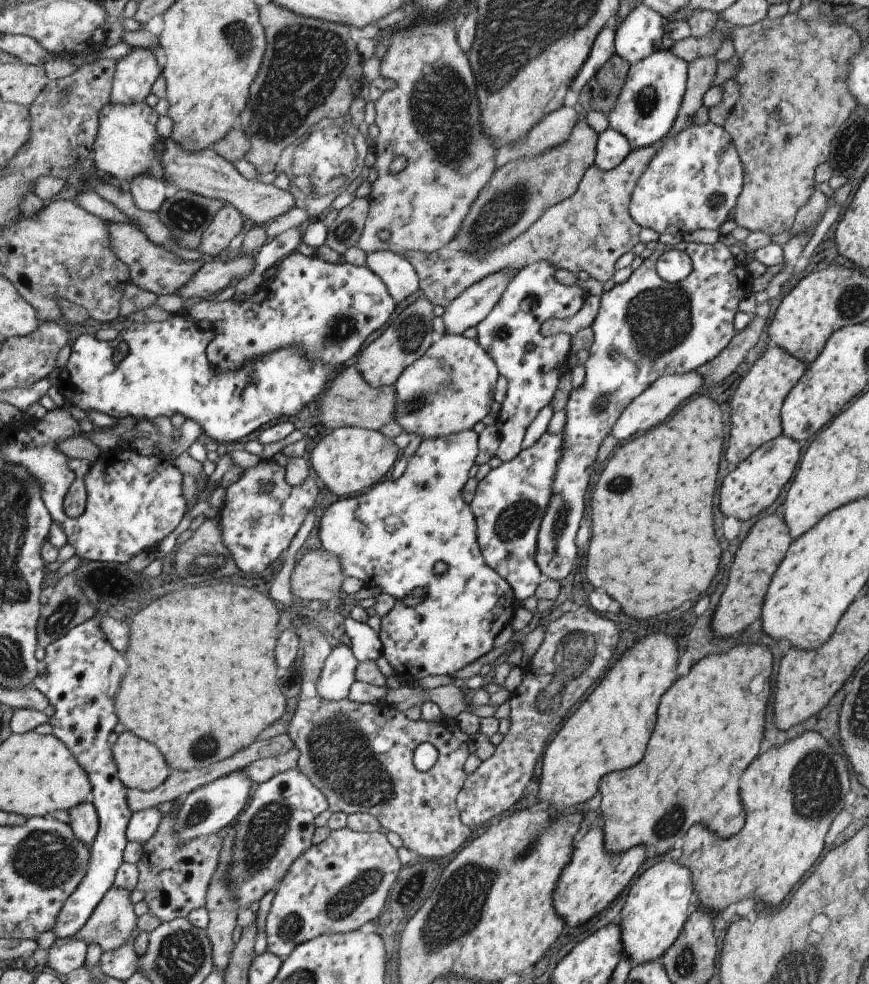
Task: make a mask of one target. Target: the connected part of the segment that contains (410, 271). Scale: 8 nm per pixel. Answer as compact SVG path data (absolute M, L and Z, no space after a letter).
M371 251L366 254L364 266L379 277L394 303L400 303L418 289L416 270L401 254Z

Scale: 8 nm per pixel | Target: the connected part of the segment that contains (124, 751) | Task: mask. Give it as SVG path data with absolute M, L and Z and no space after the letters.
M129 731L117 735L110 751L116 764L116 777L130 788L153 790L171 771L155 746Z

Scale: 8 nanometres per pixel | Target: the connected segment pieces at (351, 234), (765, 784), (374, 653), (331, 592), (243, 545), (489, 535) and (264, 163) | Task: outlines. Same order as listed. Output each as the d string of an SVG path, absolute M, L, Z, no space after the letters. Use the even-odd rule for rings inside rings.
M353 197L351 202L338 210L333 221L328 224L325 245L338 255L342 255L351 246L357 247L368 206L368 199Z
M807 731L777 748L769 748L757 756L739 778L739 798L745 814L742 829L737 834L720 839L714 833L705 832L701 826L693 826L682 838L681 855L676 862L690 871L692 889L698 894L700 908L711 914L721 913L729 903L742 898L751 898L755 905L761 902L763 908L781 905L787 892L819 858L823 836L827 834L833 816L845 809L843 802L849 792L845 760L833 752L819 734Z
M345 617L343 630L349 638L350 649L358 662L375 661L381 656L380 640L367 623Z
M320 547L305 554L290 574L293 598L325 602L332 596L341 596L341 582L345 580L339 559Z
M261 458L257 465L246 468L236 482L232 482L232 485L224 488L225 497L216 518L221 531L221 542L223 546L227 547L237 570L239 569L247 576L263 572L271 562L279 558L279 554L291 544L293 536L295 536L303 518L305 518L305 514L311 509L317 510L315 480L308 475L301 484L289 485L283 475L284 468L282 466L279 466L274 460ZM265 484L271 484L271 490L264 490Z
M562 432L551 435L543 433L535 444L521 449L511 460L501 461L501 464L479 480L470 502L470 511L476 524L476 539L483 555L483 560L512 588L515 600L522 601L533 596L536 586L542 578L538 566L534 563L536 551L536 534L544 510L552 495L551 483L555 474L555 465L562 453Z
M273 2L260 7L257 6L257 12L258 22L264 29L264 38L267 40L267 44L265 44L263 60L260 62L259 74L255 76L255 80L253 80L253 84L251 84L251 88L249 88L246 105L237 118L237 127L243 129L243 132L247 135L248 145L250 146L244 159L253 165L257 174L265 174L273 171L275 162L279 160L279 154L283 152L283 149L305 138L308 135L309 128L316 122L319 122L321 118L331 118L331 120L334 121L341 121L343 119L343 116L348 113L352 100L357 97L360 92L362 85L360 76L362 73L361 67L363 60L355 48L355 42L353 42L351 36L349 36L349 28L347 28L347 26L339 26L339 24L331 24L331 22L321 22L321 20L313 20L313 18L301 18L301 16L297 16L297 14L291 14L291 10L283 10L283 8L275 6Z

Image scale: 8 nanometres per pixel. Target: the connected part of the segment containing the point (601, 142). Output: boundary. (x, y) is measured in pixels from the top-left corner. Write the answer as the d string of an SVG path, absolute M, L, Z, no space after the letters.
M611 127L602 130L596 138L594 164L599 170L615 168L632 151L629 141Z

